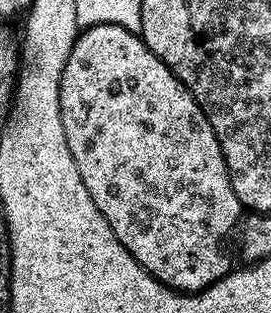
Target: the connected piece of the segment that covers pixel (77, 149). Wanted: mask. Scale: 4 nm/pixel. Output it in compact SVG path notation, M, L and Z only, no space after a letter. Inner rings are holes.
M115 24L84 27L78 33L71 54L67 56L67 64L63 68L59 84L59 108L63 116L63 132L67 132L67 148L71 148L71 156L75 156L75 168L79 168L79 176L83 176L83 185L87 187L87 192L91 192L95 208L99 208L107 224L111 224L111 232L119 236L119 244L123 244L123 248L127 248L127 252L131 252L131 256L139 260L141 267L151 272L151 276L155 276L155 280L159 280L164 286L180 290L182 294L198 294L220 278L229 275L231 263L229 263L229 246L225 241L228 240L229 233L236 228L241 214L243 218L243 207L239 196L235 196L235 188L231 188L219 140L193 93L174 76L171 68L167 68L167 64L163 64L163 60L159 60L159 56L155 56L155 52L147 48L140 33Z

